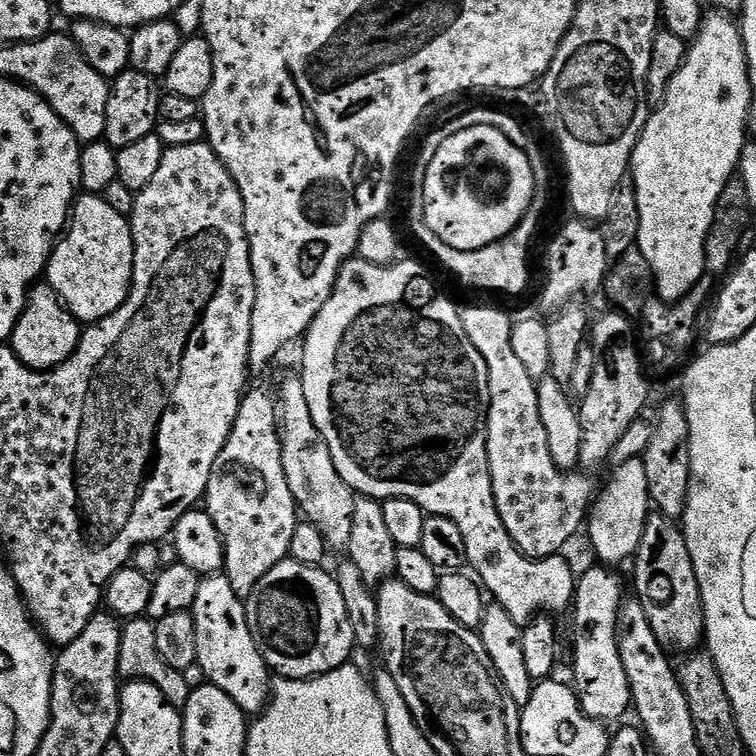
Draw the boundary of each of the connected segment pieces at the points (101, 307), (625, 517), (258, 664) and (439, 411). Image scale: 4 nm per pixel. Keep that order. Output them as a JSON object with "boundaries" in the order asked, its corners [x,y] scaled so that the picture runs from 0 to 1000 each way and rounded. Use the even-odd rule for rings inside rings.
{"boundaries":[[[[111,257],[97,269],[93,300],[69,329],[61,374],[78,389],[81,399],[102,423],[118,430],[151,415],[167,399],[175,382],[176,352],[177,320],[171,287],[148,276],[136,258]]],[[[851,607],[835,608],[813,615],[810,631],[799,647],[783,663],[775,684],[775,705],[795,747],[816,749],[824,741],[835,742],[837,728],[847,721],[854,685],[860,681],[860,663],[854,643],[854,622]]],[[[287,759],[266,766],[262,791],[257,791],[251,806],[262,839],[259,877],[267,881],[271,901],[310,923],[324,944],[343,944],[357,925],[357,885],[331,839],[323,802],[324,795],[310,786],[300,762]]],[[[462,341],[450,354],[450,366],[444,370],[444,382],[439,392],[426,405],[415,426],[407,433],[401,446],[402,455],[402,492],[399,501],[405,516],[405,533],[410,536],[410,548],[415,552],[415,563],[431,579],[431,590],[437,590],[437,606],[442,606],[442,616],[447,616],[447,627],[466,646],[466,649],[479,656],[493,656],[500,663],[537,659],[548,664],[558,676],[569,683],[589,683],[599,688],[611,701],[611,712],[616,712],[616,733],[623,755],[632,763],[639,782],[655,798],[661,799],[680,817],[685,827],[696,827],[709,819],[721,807],[735,804],[746,794],[746,782],[753,782],[751,746],[745,734],[724,735],[721,741],[704,741],[692,735],[683,726],[683,718],[669,706],[669,696],[664,696],[664,685],[659,680],[659,669],[653,664],[651,634],[646,620],[646,597],[643,595],[643,569],[646,567],[646,533],[648,516],[646,515],[646,496],[643,479],[638,468],[622,452],[616,437],[608,425],[610,409],[602,407],[590,393],[582,392],[577,376],[561,361],[556,349],[545,344],[530,343],[521,349],[491,349],[475,341]]]]}

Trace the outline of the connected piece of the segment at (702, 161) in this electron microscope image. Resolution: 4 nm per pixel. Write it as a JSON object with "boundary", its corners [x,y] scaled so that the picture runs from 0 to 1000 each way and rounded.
{"boundary":[[[951,13],[938,15],[923,45],[910,58],[910,70],[897,98],[886,103],[878,134],[858,152],[833,218],[833,243],[836,238],[847,290],[841,323],[860,352],[874,397],[899,397],[922,380],[921,374],[934,361],[934,320],[942,307],[950,262],[975,231],[979,208],[984,204],[995,127],[997,119],[992,114],[989,78],[978,30]]]}

